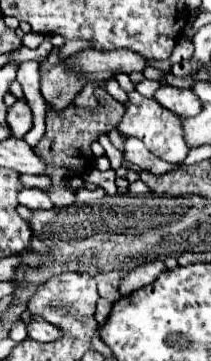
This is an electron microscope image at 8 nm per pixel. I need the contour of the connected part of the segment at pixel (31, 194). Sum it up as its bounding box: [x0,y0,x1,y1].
[19,189,53,209]

